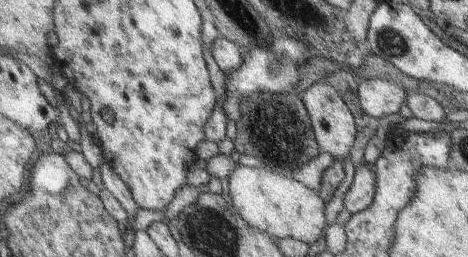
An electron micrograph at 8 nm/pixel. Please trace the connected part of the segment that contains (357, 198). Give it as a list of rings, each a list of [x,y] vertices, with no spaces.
[[[364,164],[355,170],[352,182],[343,197],[343,208],[350,215],[363,211],[373,199],[375,192],[375,174],[373,166],[369,167]]]

